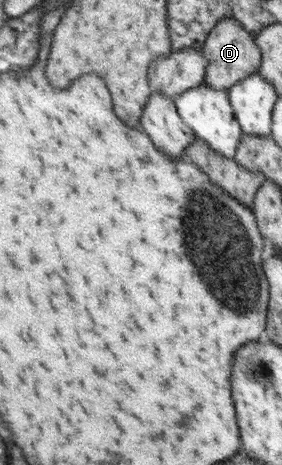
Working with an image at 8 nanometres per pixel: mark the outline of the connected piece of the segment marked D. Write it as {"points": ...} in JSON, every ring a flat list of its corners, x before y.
{"points":[[233,18,218,19,219,23,211,31,203,55,207,57,206,85,215,91,229,91,237,82,249,77,258,71,261,65,262,55,258,45,254,43,254,35,246,31,246,28,235,23]]}

